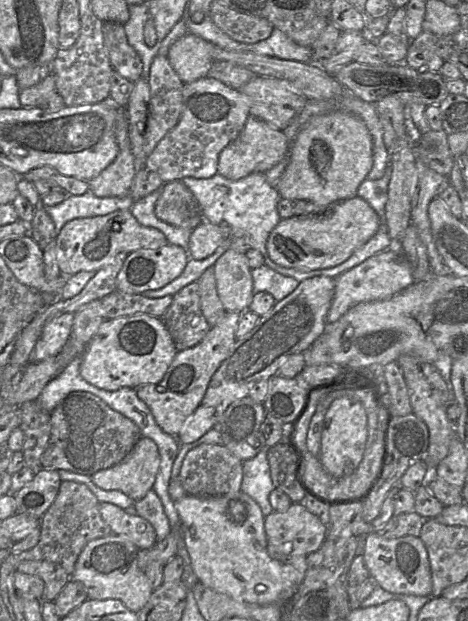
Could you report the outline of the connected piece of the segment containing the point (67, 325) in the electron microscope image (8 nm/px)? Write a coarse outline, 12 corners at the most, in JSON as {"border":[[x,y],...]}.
{"border":[[74,313],[46,323],[31,362],[62,351],[71,334]]}

